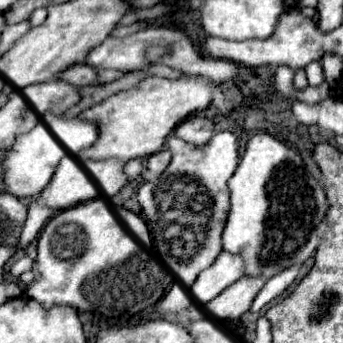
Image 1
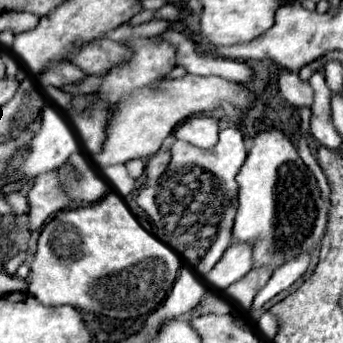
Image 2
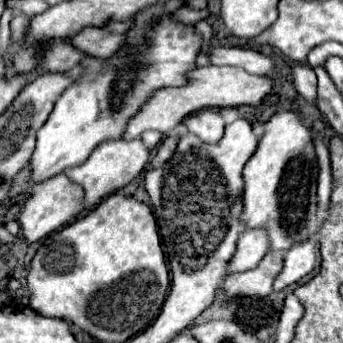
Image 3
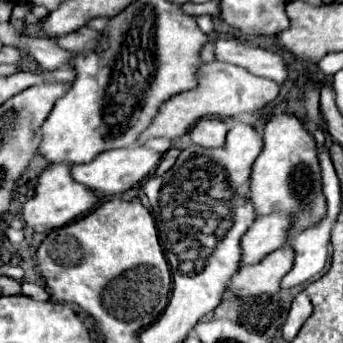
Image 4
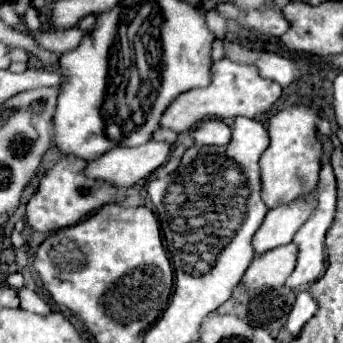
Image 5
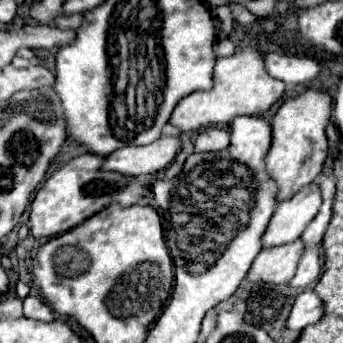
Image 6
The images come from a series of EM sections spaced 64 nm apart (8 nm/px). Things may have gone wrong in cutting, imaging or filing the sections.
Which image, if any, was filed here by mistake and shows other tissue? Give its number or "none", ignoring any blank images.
none

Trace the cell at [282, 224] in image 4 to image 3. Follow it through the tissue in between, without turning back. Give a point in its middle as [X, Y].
[252, 245]

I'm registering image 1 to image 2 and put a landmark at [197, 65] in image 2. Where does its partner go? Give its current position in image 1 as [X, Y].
[202, 61]

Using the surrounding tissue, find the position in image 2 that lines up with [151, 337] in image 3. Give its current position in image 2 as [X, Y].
[162, 320]

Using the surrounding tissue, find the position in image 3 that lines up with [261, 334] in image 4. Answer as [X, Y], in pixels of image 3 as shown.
[262, 330]

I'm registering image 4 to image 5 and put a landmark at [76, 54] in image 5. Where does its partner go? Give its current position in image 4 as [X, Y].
[78, 56]

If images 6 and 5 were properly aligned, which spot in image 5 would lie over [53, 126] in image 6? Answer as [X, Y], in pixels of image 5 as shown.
[50, 125]

